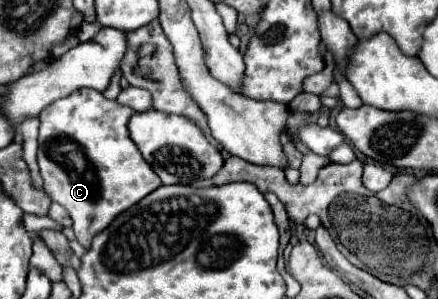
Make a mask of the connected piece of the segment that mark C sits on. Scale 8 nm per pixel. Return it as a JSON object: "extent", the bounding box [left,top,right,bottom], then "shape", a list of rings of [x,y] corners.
{"extent":[38,89,160,249],"shape":[[[76,89],[70,95],[50,103],[40,113],[40,135],[38,135],[38,165],[44,179],[44,191],[54,201],[60,203],[74,221],[76,239],[88,249],[94,235],[104,231],[122,211],[138,203],[142,197],[160,187],[158,175],[146,165],[144,157],[138,153],[134,141],[128,135],[128,121],[134,115],[130,107],[106,99],[96,89]]]}

